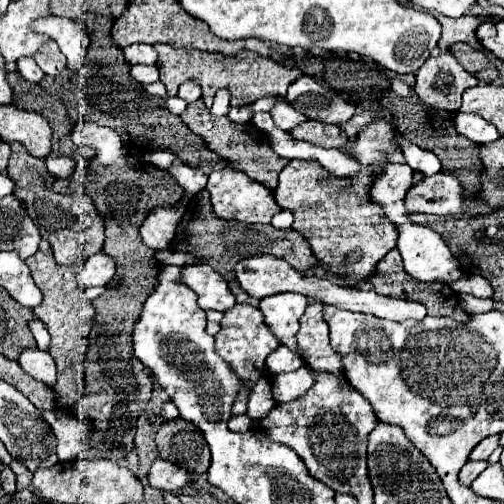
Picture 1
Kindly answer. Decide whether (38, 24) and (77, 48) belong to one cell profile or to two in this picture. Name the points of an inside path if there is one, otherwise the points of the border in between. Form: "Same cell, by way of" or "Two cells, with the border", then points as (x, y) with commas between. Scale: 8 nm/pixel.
Same cell, by way of (60, 35)

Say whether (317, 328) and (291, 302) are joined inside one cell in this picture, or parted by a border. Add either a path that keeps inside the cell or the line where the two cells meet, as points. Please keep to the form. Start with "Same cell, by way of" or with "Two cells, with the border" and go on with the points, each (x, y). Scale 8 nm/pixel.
Two cells, with the border (299, 355), (300, 350), (298, 350), (296, 338), (298, 328), (300, 328), (299, 319), (308, 306)

